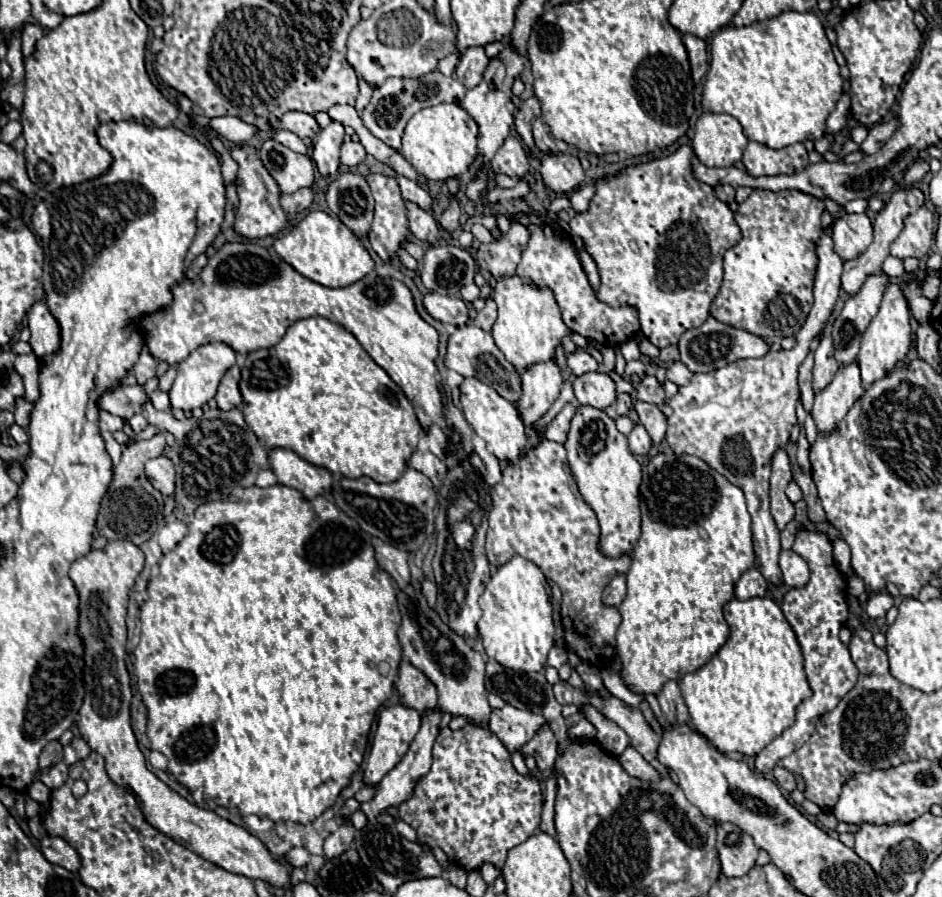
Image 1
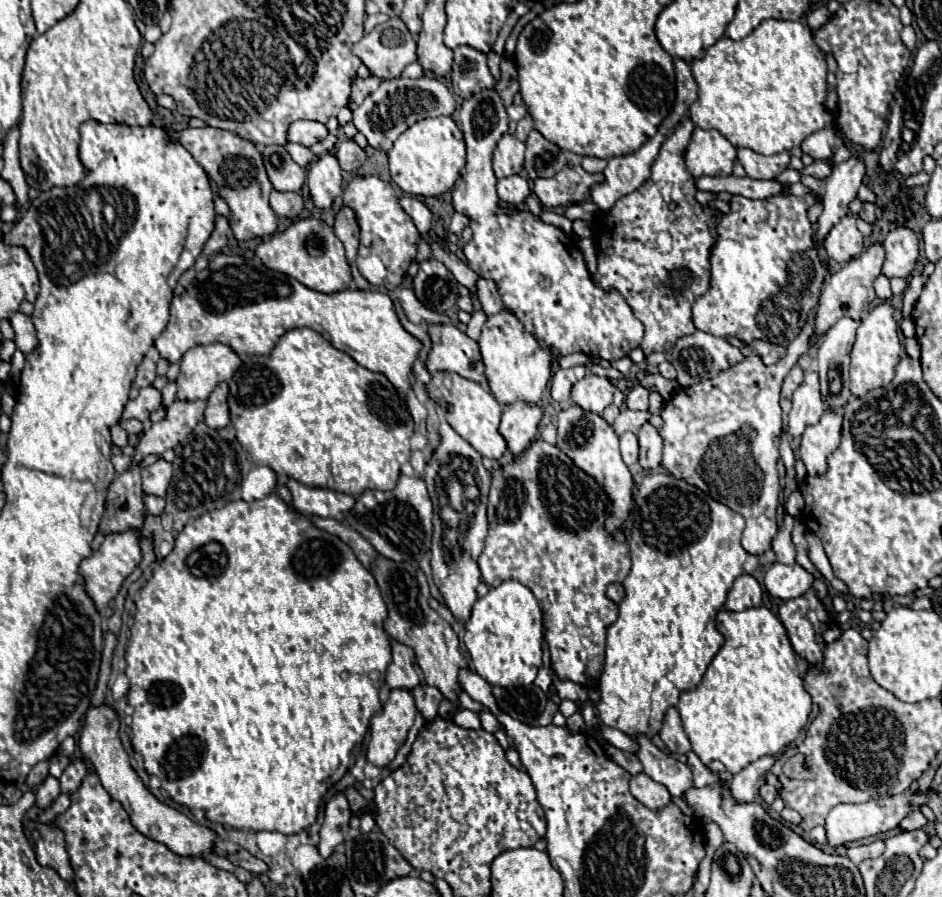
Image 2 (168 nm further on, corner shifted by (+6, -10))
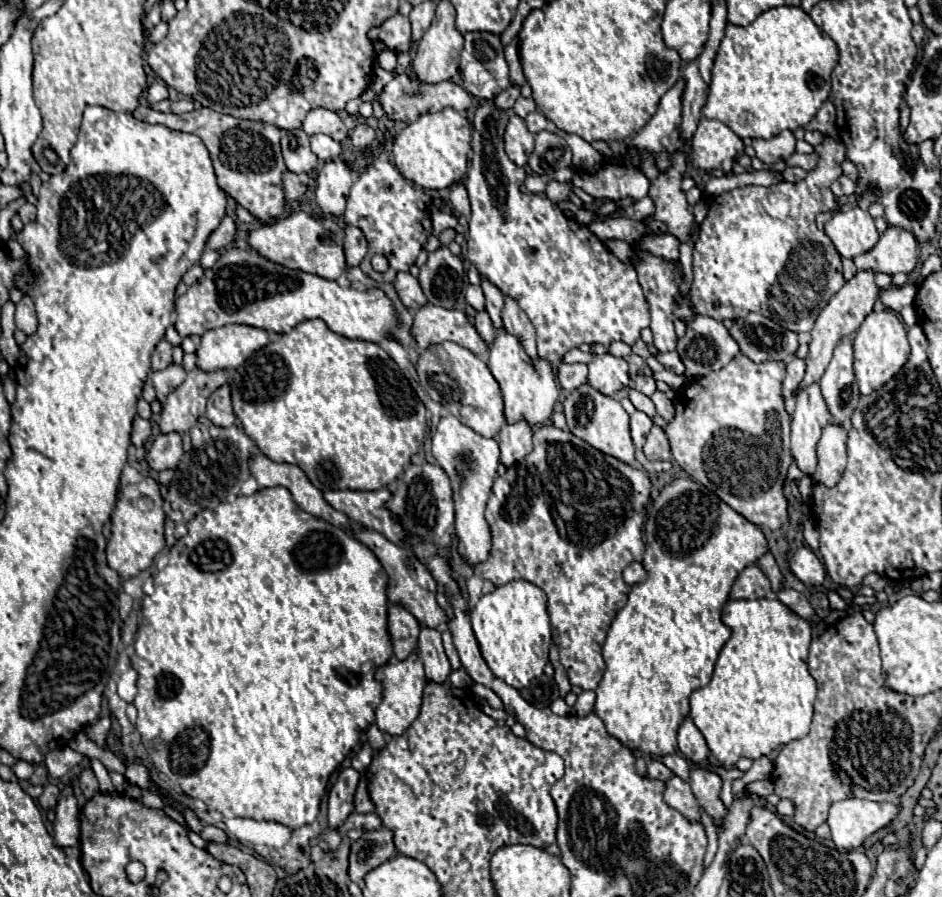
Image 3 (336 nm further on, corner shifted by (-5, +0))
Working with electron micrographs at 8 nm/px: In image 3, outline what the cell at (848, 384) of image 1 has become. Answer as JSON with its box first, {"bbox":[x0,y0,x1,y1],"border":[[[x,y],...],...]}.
{"bbox":[814,422,846,488],"border":[[[832,422],[828,428],[824,428],[818,444],[818,470],[814,476],[818,484],[824,484],[826,488],[838,484],[846,468],[846,438],[846,428],[840,428]]]}

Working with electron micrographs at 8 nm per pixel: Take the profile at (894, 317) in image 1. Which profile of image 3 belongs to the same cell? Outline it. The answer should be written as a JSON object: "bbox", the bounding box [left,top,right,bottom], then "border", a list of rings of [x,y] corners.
{"bbox":[852,310,910,394],"border":[[[874,310],[856,330],[852,350],[854,350],[854,376],[860,386],[860,392],[872,394],[874,390],[880,390],[908,360],[910,344],[906,338],[904,322],[892,310],[882,312]]]}

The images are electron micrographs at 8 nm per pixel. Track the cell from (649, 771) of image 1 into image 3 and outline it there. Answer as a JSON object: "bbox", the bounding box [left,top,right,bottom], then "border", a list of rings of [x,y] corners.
{"bbox":[664,776,702,822],"border":[[[674,776],[672,780],[666,782],[666,792],[664,792],[664,800],[666,804],[670,804],[672,808],[676,808],[688,822],[702,822],[700,820],[700,806],[696,804],[696,798],[690,790],[690,784],[680,780],[678,776]]]}

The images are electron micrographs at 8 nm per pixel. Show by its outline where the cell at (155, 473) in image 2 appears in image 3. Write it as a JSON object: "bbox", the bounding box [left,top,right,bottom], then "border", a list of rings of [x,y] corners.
{"bbox":[146,432,182,472],"border":[[[178,432],[158,434],[146,454],[146,462],[150,464],[150,468],[162,472],[168,468],[176,468],[182,454],[182,436]]]}

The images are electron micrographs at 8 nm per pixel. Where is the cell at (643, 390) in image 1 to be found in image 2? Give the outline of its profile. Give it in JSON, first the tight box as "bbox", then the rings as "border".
{"bbox":[625,384,649,410],"border":[[[641,384],[633,386],[625,398],[625,404],[629,410],[647,410],[649,408],[649,390],[643,388]]]}

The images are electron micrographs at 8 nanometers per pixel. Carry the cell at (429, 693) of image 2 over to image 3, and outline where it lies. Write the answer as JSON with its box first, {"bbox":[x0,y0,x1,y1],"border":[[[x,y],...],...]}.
{"bbox":[418,626,452,680],"border":[[[420,626],[418,654],[420,654],[422,662],[424,662],[428,680],[448,680],[452,668],[450,668],[450,662],[448,662],[448,658],[444,654],[440,632],[436,628]]]}

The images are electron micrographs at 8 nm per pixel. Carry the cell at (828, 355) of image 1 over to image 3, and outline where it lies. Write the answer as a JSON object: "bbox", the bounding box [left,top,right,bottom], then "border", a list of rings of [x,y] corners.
{"bbox":[792,384,830,476],"border":[[[812,384],[796,394],[796,412],[792,416],[792,456],[796,466],[812,476],[816,470],[816,446],[822,428],[830,422],[820,386]]]}

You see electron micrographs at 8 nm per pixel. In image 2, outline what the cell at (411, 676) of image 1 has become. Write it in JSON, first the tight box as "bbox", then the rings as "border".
{"bbox":[385,642,423,690],"border":[[[393,642],[393,662],[389,664],[385,672],[385,684],[389,690],[413,690],[415,686],[423,684],[421,668],[417,666],[413,658],[413,650],[407,646],[401,646],[399,642]]]}

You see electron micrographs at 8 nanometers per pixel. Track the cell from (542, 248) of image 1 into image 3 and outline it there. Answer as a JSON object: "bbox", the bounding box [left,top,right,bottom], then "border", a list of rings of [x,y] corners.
{"bbox":[464,100,650,366],"border":[[[494,100],[482,102],[474,116],[472,162],[464,182],[472,206],[468,220],[468,260],[482,278],[498,286],[504,296],[510,296],[526,312],[536,328],[538,354],[550,364],[558,366],[564,352],[582,342],[608,346],[614,340],[622,340],[632,346],[640,338],[640,330],[650,326],[650,310],[638,284],[636,270],[632,264],[618,260],[588,226],[566,218],[548,198],[520,190],[526,170],[516,166],[504,152],[506,122],[508,114],[496,108]]]}

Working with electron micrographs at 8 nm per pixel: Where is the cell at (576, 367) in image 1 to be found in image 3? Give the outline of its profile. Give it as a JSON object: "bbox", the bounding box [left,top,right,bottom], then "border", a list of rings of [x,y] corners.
{"bbox":[558,364,588,392],"border":[[[560,364],[558,368],[558,382],[566,392],[572,392],[580,384],[584,384],[586,376],[588,376],[586,364]]]}

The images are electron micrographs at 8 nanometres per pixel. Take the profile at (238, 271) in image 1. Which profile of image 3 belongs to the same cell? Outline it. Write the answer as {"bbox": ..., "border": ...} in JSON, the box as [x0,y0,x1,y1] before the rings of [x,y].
{"bbox":[174,248,396,342],"border":[[[230,248],[222,252],[218,262],[212,268],[204,270],[204,278],[192,284],[188,292],[176,300],[176,312],[178,312],[178,318],[174,326],[182,338],[192,336],[192,334],[202,336],[206,330],[220,328],[226,324],[258,326],[270,332],[284,334],[284,332],[290,332],[296,324],[304,320],[312,320],[312,318],[324,320],[326,326],[336,334],[342,334],[352,340],[368,340],[368,342],[380,342],[384,336],[392,334],[392,328],[396,328],[396,312],[392,312],[390,300],[378,288],[372,288],[372,290],[356,290],[352,286],[340,288],[332,280],[306,274],[302,270],[284,268],[280,264],[266,260],[258,252],[248,252],[248,250],[238,250],[238,248]]]}

